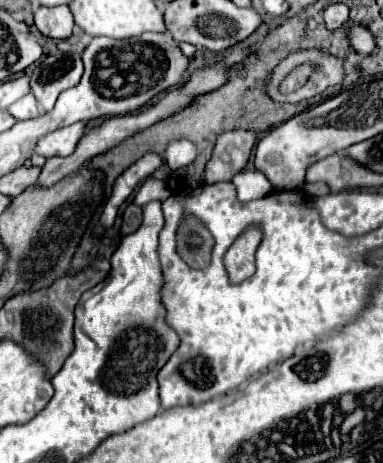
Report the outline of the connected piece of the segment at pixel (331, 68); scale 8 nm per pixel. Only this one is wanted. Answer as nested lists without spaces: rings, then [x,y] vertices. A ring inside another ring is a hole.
[[[307,49],[307,51],[299,51],[299,53],[291,53],[273,73],[271,83],[267,85],[271,99],[275,101],[289,101],[289,103],[299,103],[303,99],[309,99],[313,95],[323,93],[329,85],[337,85],[343,81],[343,65],[341,59],[331,57],[327,53],[321,53],[317,49]],[[299,65],[313,65],[313,73],[309,75],[307,83],[303,87],[299,87],[295,93],[281,93],[279,85],[283,83],[283,79],[297,69]]]

